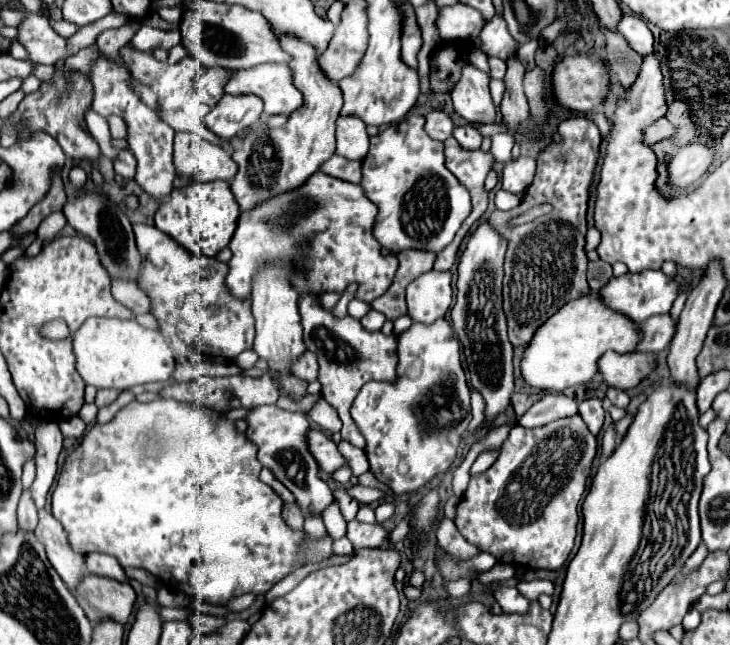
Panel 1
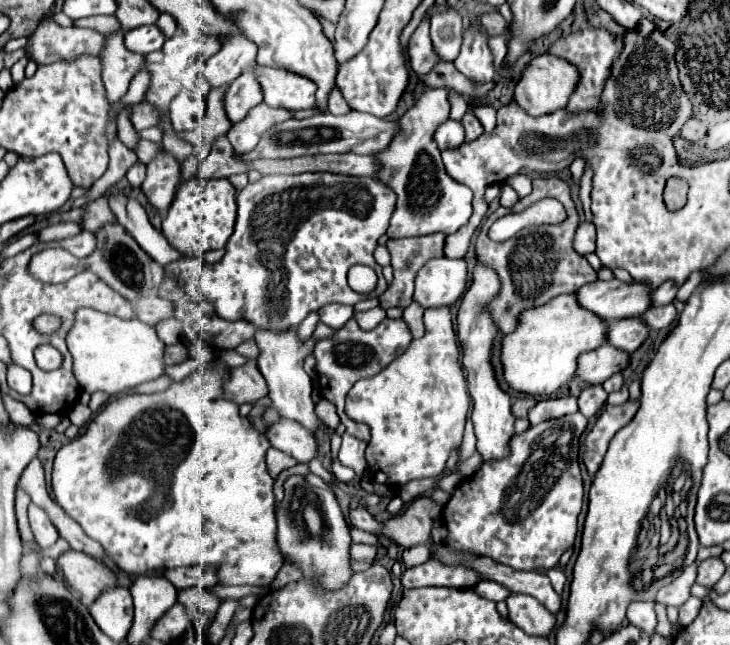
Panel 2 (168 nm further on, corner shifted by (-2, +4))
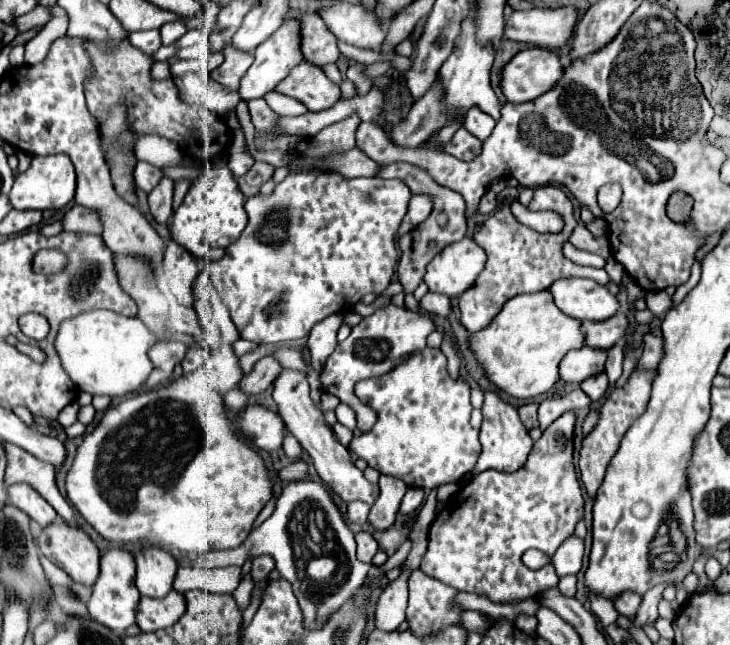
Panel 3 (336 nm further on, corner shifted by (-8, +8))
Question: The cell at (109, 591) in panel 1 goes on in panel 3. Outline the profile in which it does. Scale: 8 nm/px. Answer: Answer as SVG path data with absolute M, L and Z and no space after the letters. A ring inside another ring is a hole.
M61 520L55 522L51 528L43 528L41 536L39 536L39 550L61 570L65 570L69 574L69 578L77 584L83 584L87 588L91 588L99 576L99 548L95 546L95 542L81 530L81 528L67 528Z

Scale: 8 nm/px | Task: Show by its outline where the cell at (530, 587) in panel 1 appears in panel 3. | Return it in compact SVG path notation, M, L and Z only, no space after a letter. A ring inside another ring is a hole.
M561 576L557 588L561 590L563 596L575 596L575 584L577 584L575 576Z

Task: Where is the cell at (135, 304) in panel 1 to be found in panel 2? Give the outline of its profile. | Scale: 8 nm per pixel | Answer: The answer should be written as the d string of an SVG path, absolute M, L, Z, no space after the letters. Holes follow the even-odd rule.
M149 296L145 300L139 300L135 308L137 308L137 318L149 326L155 326L161 320L173 316L173 304L167 298L159 298L159 296Z

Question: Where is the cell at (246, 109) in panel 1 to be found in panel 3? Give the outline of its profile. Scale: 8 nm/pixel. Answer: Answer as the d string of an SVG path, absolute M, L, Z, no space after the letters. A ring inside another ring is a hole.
M281 24L281 28L255 50L255 60L241 78L241 100L249 102L273 92L287 72L301 62L299 52L295 52L295 40L299 40L299 36L295 36L295 24Z

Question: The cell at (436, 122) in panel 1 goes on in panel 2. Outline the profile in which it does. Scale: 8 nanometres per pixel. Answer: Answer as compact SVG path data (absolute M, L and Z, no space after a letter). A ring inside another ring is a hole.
M447 120L445 124L441 124L435 132L435 142L439 146L439 150L449 150L449 148L459 148L465 142L465 132L461 122L455 120Z

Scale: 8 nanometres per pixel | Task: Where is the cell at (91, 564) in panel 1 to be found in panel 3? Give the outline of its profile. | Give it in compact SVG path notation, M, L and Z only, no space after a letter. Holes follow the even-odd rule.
M7 444L7 486L13 484L29 484L31 488L35 488L59 514L59 518L63 518L65 524L79 528L75 510L69 506L69 502L59 494L57 486L55 486L55 468L53 464L39 460L35 456L31 456L29 452L21 450L15 444Z

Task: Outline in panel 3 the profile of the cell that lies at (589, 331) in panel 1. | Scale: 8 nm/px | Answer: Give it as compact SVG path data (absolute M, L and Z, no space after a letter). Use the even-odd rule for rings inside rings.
M549 290L511 298L487 328L471 336L471 348L489 380L515 398L535 398L553 388L559 380L559 362L563 356L583 346L585 334L581 322L561 312Z

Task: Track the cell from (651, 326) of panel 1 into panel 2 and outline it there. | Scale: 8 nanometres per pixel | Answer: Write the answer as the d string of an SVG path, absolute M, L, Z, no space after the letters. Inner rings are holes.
M623 318L607 324L607 344L623 350L635 352L649 336L649 326L641 318Z

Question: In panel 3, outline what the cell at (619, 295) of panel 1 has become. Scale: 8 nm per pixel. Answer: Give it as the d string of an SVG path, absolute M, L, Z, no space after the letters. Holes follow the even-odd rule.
M563 278L555 282L549 290L555 296L555 304L559 304L563 312L567 312L569 316L575 316L577 320L607 320L619 310L617 296L613 296L605 286L595 284L593 280L587 280L587 278Z

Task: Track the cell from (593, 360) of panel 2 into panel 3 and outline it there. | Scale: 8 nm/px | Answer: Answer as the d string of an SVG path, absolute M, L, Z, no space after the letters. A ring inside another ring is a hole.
M583 346L581 350L567 352L563 364L559 364L559 374L563 382L583 382L605 370L607 350Z

